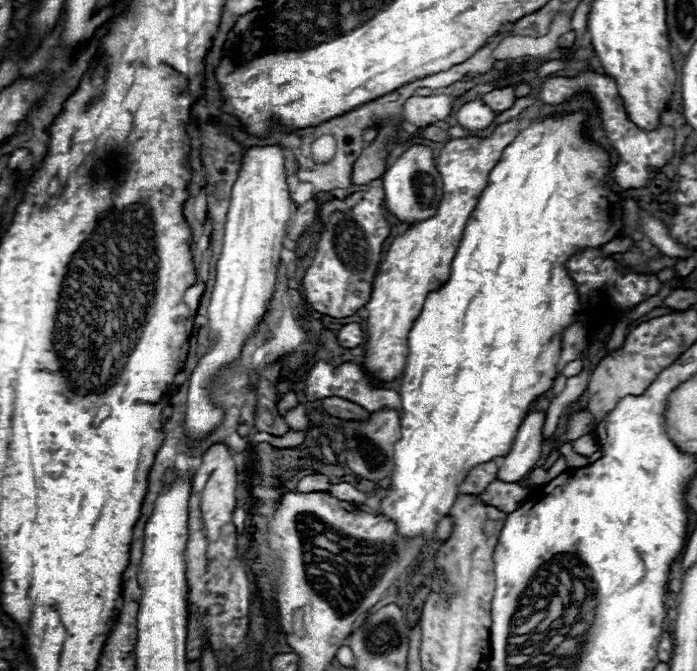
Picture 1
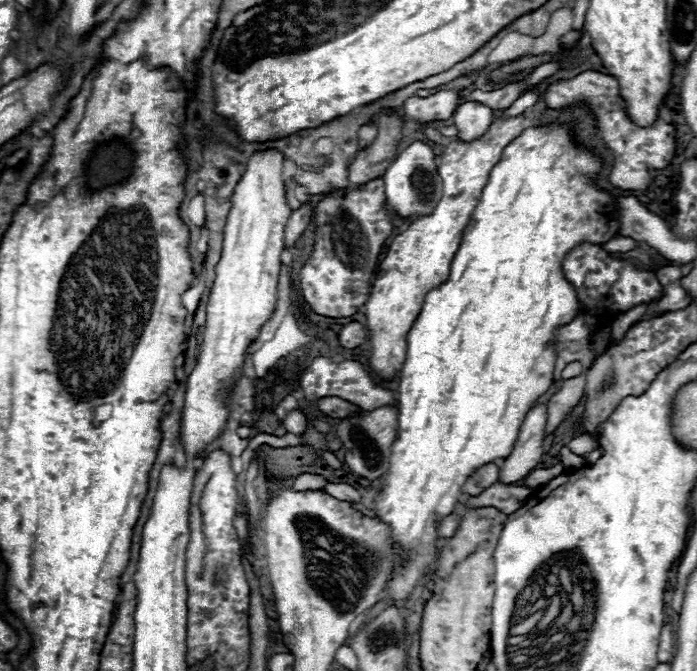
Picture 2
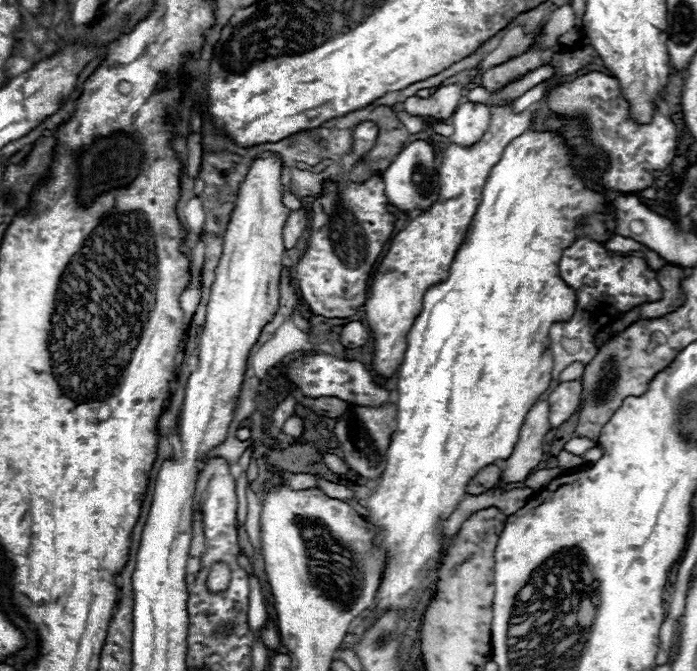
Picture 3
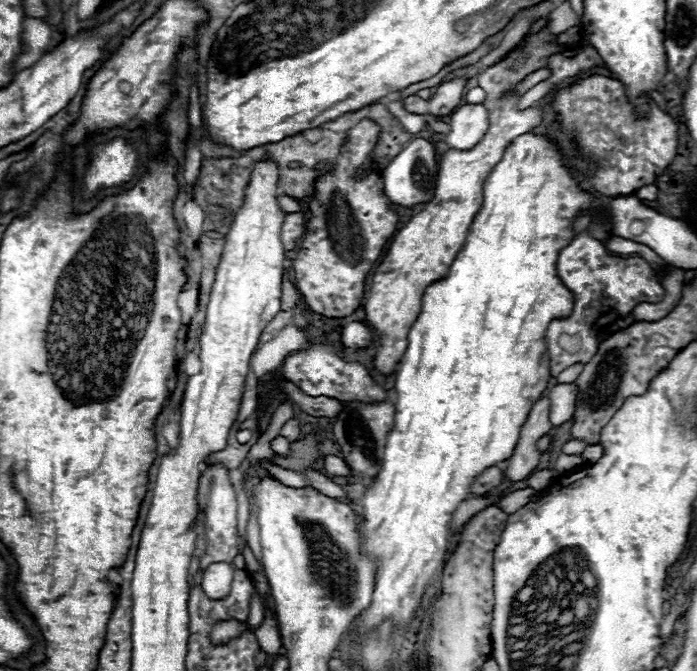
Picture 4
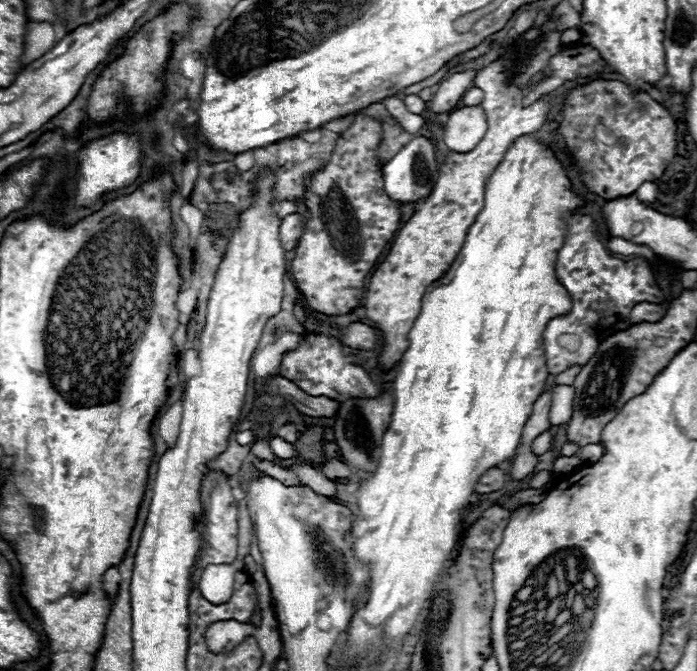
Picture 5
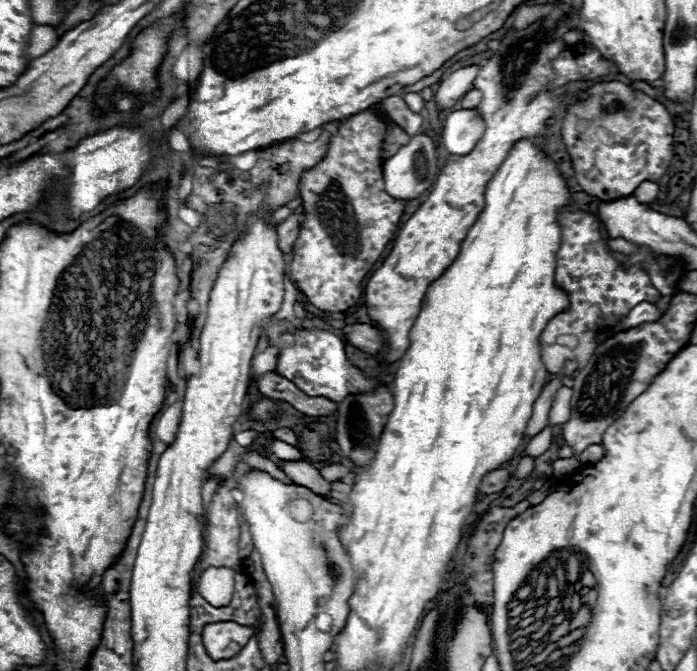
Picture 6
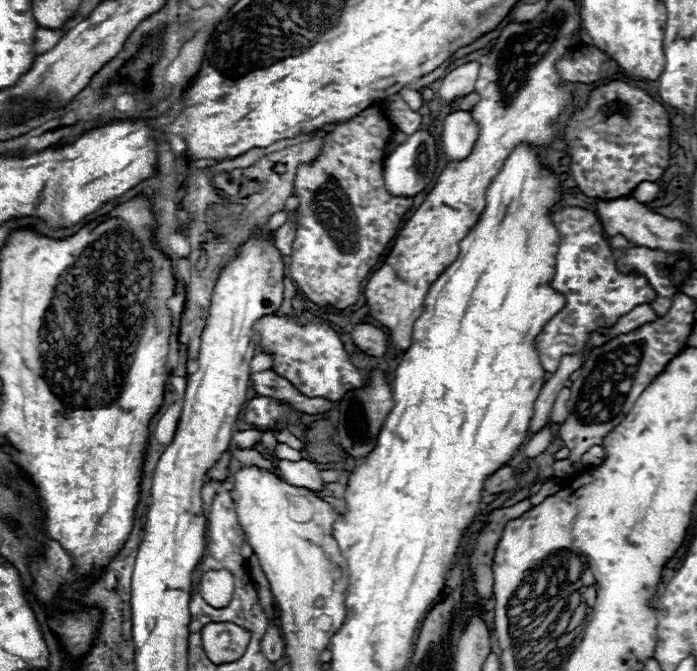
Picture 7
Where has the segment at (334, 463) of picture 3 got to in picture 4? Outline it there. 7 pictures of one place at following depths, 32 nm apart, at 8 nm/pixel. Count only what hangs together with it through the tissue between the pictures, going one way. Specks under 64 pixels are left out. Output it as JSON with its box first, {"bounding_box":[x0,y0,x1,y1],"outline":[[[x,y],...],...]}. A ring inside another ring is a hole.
{"bounding_box":[324,455,350,476],"outline":[[[334,455],[325,456],[324,466],[326,473],[331,476],[347,476],[350,474],[350,469],[345,461]]]}

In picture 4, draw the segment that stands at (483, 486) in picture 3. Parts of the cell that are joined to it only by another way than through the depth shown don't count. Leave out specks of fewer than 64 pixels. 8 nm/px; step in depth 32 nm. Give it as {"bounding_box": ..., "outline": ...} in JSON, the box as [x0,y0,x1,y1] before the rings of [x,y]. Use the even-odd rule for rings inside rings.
{"bounding_box":[472,466,504,496],"outline":[[[492,466],[492,468],[486,468],[486,470],[476,478],[476,482],[472,484],[472,492],[480,496],[480,494],[486,494],[486,492],[496,490],[502,482],[504,482],[504,472],[502,472],[500,468]]]}

